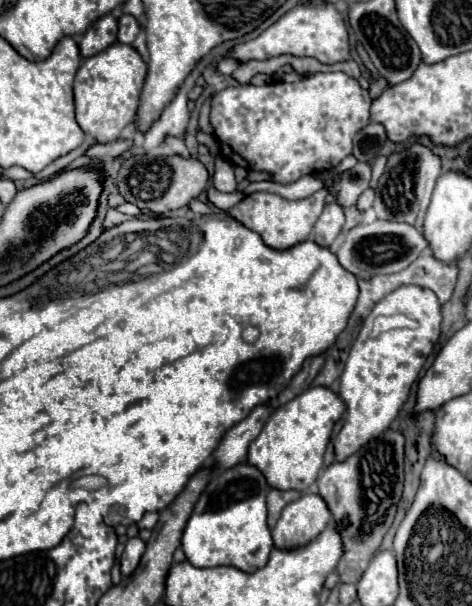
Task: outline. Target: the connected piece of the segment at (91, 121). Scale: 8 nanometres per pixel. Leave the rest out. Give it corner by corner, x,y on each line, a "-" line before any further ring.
114,42
112,46
90,58
84,58
74,80
76,120
82,130
102,144
118,140
124,126
128,126
136,116
146,70
148,66
138,54
138,50
120,42

